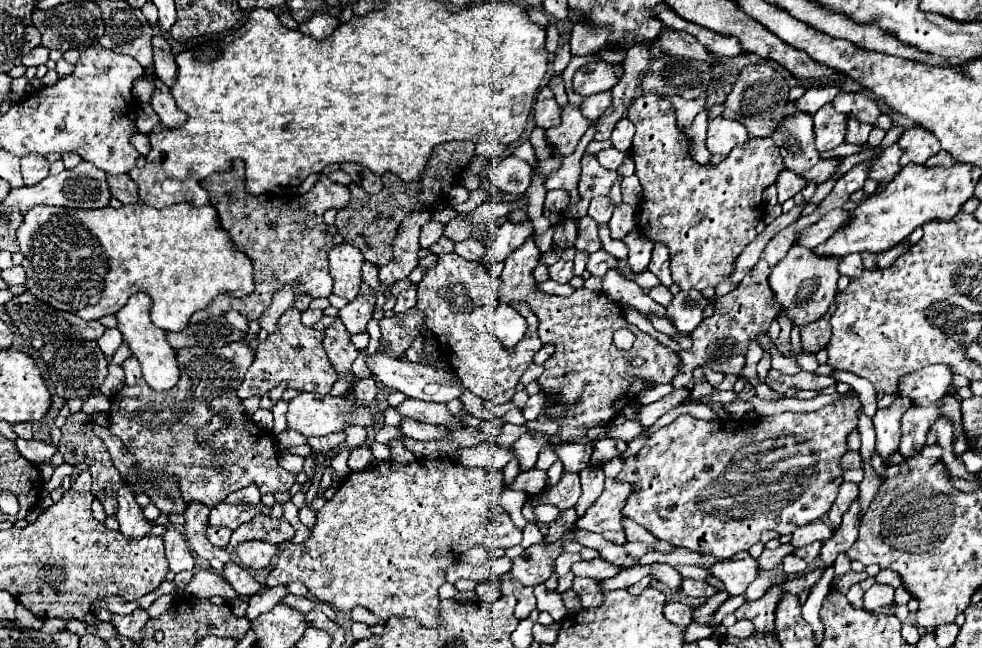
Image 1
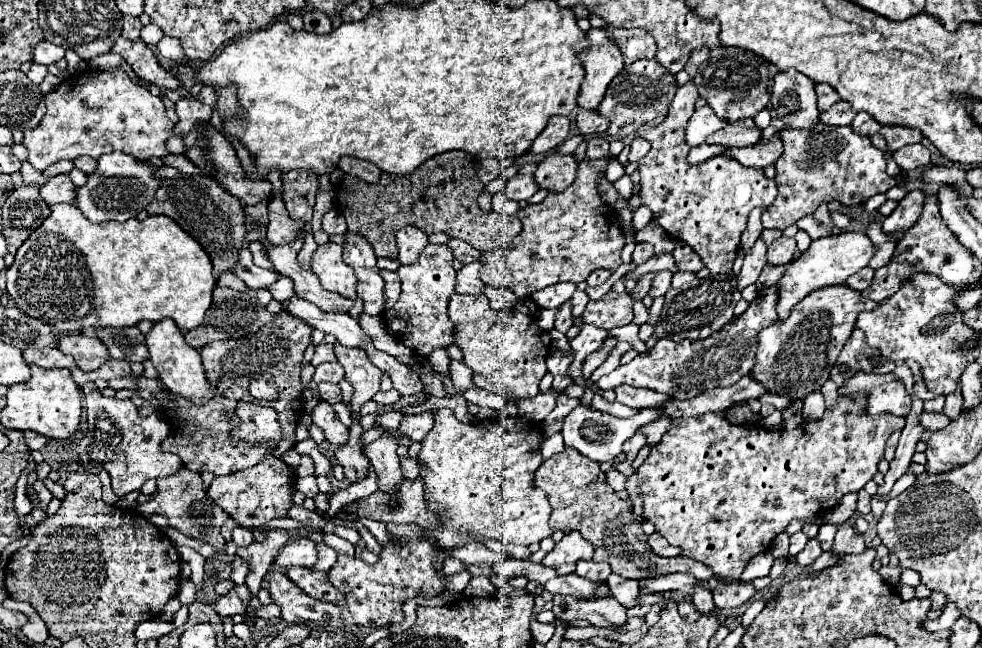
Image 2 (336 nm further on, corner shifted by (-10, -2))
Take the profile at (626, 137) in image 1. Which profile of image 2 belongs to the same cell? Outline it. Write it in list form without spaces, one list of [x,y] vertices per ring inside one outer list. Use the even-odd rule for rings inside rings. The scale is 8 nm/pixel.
[[[636,137],[634,141],[632,141],[632,145],[630,145],[632,149],[630,149],[630,155],[628,155],[628,161],[640,161],[646,153],[648,153],[648,149],[650,149],[650,143],[646,141],[646,139],[640,139],[640,137]]]

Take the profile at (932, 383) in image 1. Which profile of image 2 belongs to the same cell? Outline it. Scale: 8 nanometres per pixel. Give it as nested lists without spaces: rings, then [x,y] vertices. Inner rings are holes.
[[[902,381],[884,383],[872,391],[868,391],[868,413],[892,413],[892,415],[908,415],[912,407],[912,397],[906,393]]]

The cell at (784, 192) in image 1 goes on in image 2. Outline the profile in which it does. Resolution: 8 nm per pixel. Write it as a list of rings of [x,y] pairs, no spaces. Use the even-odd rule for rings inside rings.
[[[822,203],[812,215],[804,215],[804,219],[800,219],[796,223],[800,229],[804,229],[812,239],[820,239],[832,233],[832,221],[828,217],[828,207]]]

